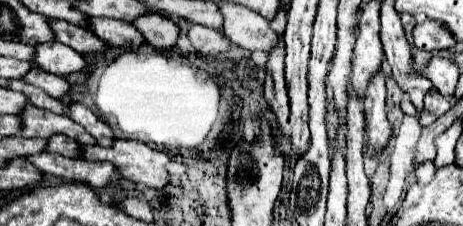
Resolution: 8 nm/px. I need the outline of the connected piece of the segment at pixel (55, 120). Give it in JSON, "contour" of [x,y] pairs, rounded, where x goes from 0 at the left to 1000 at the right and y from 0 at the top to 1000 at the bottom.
{"contour":[[[63,460],[45,504],[45,522],[50,522],[50,575],[45,575],[50,611],[80,611],[80,602],[110,611],[119,593],[136,593],[166,619],[171,637],[210,637],[201,602],[192,602],[192,584],[184,584],[184,566],[175,566],[166,540],[149,531],[149,513],[127,513],[110,487],[93,487]]]}

